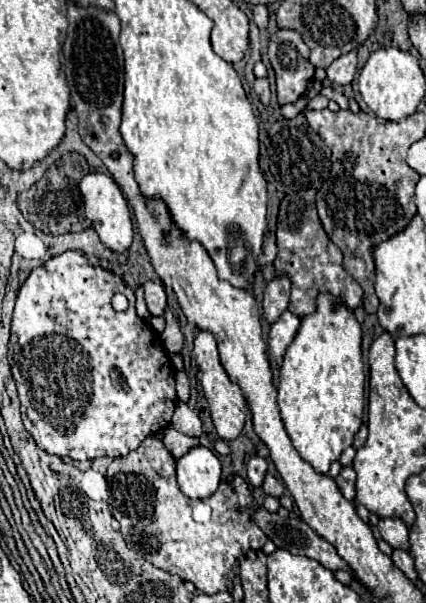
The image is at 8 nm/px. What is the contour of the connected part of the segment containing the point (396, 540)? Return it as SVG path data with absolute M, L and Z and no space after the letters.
M381 519L377 525L383 541L387 541L393 549L409 551L409 531L399 519Z

